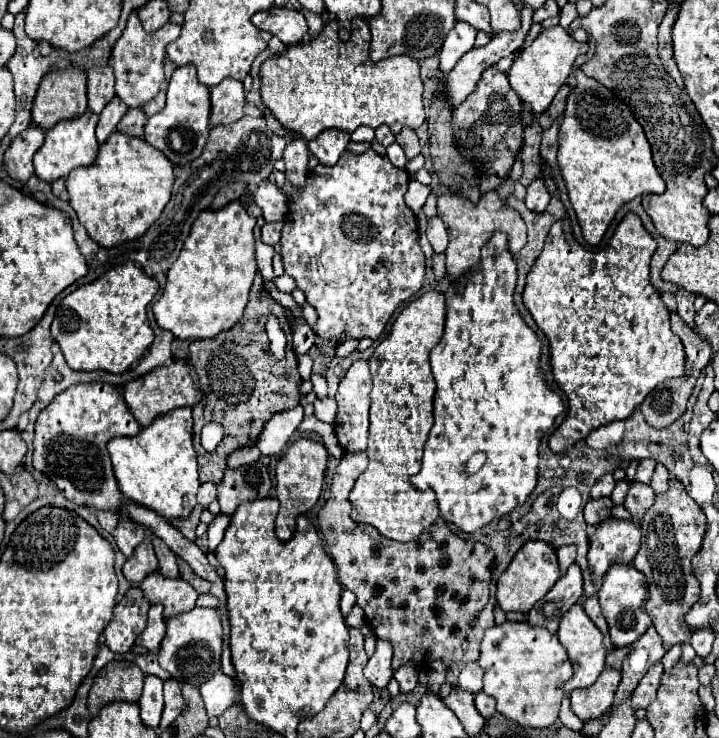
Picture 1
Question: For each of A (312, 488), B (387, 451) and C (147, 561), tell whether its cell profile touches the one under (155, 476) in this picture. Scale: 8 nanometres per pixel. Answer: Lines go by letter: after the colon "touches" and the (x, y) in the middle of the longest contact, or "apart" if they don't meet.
A: apart
B: apart
C: apart

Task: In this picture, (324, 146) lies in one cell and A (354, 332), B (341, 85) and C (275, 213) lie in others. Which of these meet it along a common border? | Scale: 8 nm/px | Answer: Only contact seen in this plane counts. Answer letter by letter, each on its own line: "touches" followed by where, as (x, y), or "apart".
A: touches (335, 163)
B: touches (329, 129)
C: apart

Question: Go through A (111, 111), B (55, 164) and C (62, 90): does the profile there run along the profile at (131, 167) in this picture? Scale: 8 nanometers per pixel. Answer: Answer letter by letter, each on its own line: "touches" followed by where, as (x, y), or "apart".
A: touches (108, 137)
B: touches (87, 165)
C: apart

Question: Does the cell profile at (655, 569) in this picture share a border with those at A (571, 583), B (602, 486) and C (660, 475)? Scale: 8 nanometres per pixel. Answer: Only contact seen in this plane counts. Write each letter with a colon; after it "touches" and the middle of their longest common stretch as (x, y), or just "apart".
A: apart
B: apart
C: touches (667, 487)

